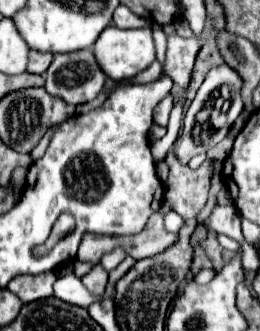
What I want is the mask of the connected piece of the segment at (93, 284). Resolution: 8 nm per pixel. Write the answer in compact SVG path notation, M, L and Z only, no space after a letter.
M96 264L96 266L82 278L82 284L84 284L94 296L104 294L106 282L108 282L108 270L104 270L102 264Z

